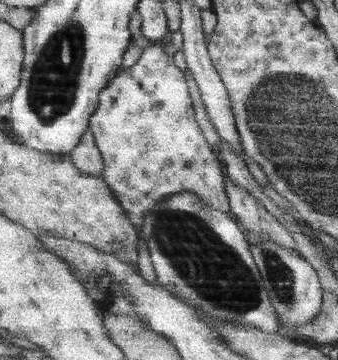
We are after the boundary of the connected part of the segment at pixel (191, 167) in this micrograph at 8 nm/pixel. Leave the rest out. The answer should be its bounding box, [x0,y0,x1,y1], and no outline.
[90,46,231,233]

